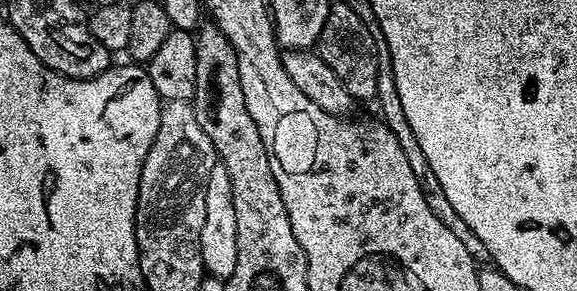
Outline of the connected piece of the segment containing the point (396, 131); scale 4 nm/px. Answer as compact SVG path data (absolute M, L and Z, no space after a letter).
M380 48L378 53L378 75L377 75L377 93L375 103L379 105L381 113L379 113L382 122L390 129L395 137L397 137L398 144L401 145L401 149L405 152L405 157L408 158L409 165L413 168L413 175L418 179L418 185L422 187L425 193L426 204L436 214L437 219L441 221L448 230L451 230L452 234L459 238L460 244L468 250L469 255L475 259L478 264L486 264L490 260L485 245L481 245L480 239L476 234L469 229L469 225L465 224L465 221L458 216L457 211L453 209L439 188L439 182L437 177L432 173L432 169L429 168L429 163L425 159L425 155L421 150L421 145L417 142L417 137L413 134L413 129L409 126L409 121L406 120L405 109L402 108L401 97L398 96L396 79L393 77L392 61L388 55L386 48Z

